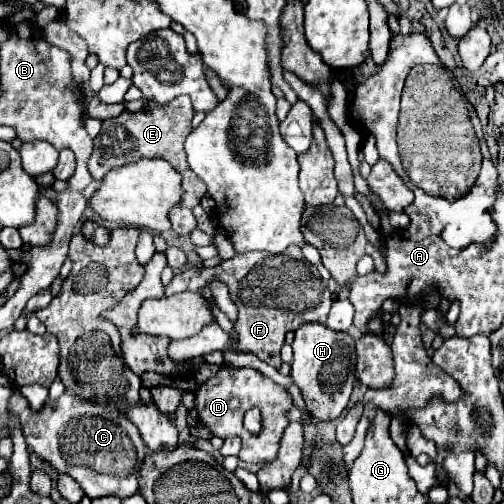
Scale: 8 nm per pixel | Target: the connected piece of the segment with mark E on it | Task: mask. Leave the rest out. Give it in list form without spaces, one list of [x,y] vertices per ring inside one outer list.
[[[178,96],[166,104],[154,104],[154,100],[146,102],[146,108],[140,112],[122,112],[116,118],[108,118],[102,122],[100,134],[94,138],[94,152],[90,158],[90,172],[94,178],[106,176],[112,168],[126,166],[138,162],[140,158],[164,158],[178,170],[184,178],[184,208],[194,208],[200,204],[202,196],[206,196],[206,186],[202,180],[188,168],[184,140],[192,132],[190,120],[194,116],[192,100],[188,96]]]

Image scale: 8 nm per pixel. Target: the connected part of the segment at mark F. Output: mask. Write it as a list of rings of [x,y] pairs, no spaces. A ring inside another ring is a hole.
[[[300,248],[294,250],[294,256],[286,254],[270,254],[270,252],[248,252],[224,260],[212,268],[188,268],[184,272],[174,274],[168,286],[164,286],[166,296],[174,296],[184,290],[202,292],[212,280],[222,280],[232,290],[232,298],[238,308],[244,308],[244,314],[238,316],[234,324],[238,332],[238,350],[252,352],[262,362],[280,368],[280,350],[284,344],[284,336],[290,330],[296,330],[304,322],[326,322],[332,304],[332,292],[324,286],[318,268],[300,254]],[[246,278],[246,292],[242,292],[242,282]]]

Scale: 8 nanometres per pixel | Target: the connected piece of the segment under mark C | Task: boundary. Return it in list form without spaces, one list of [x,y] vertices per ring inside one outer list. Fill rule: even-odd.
[[[16,390],[12,396],[12,410],[20,416],[30,450],[48,460],[58,472],[76,478],[86,496],[128,498],[138,492],[140,466],[148,456],[148,446],[138,428],[116,408],[100,406],[94,400],[76,400],[76,396],[64,392],[54,406],[46,404],[40,412],[32,412],[24,396]]]

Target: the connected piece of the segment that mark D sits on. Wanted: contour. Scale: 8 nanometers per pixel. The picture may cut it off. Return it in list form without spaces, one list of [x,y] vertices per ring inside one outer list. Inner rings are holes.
[[[224,364],[214,378],[206,380],[200,388],[196,388],[194,408],[198,412],[198,420],[214,436],[218,436],[218,438],[240,436],[242,438],[240,460],[244,460],[244,462],[262,462],[262,460],[270,462],[276,458],[282,430],[288,426],[286,412],[292,408],[292,400],[288,400],[288,396],[284,396],[284,392],[280,392],[280,386],[276,382],[258,374],[254,368],[232,368],[232,366]],[[252,406],[258,406],[262,410],[262,432],[258,436],[252,436],[242,426],[242,416]]]

